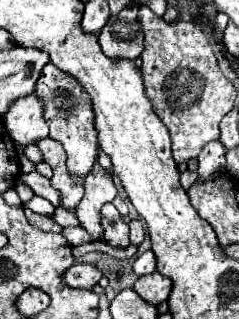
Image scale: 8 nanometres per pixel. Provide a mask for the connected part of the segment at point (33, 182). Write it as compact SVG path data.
M37 171L27 173L27 175L19 175L19 181L23 181L25 185L29 185L29 187L35 191L35 195L45 197L45 199L51 201L55 207L61 205L61 193L59 193L57 189L53 189L51 183L49 183L49 179L43 177L43 175L39 175Z

